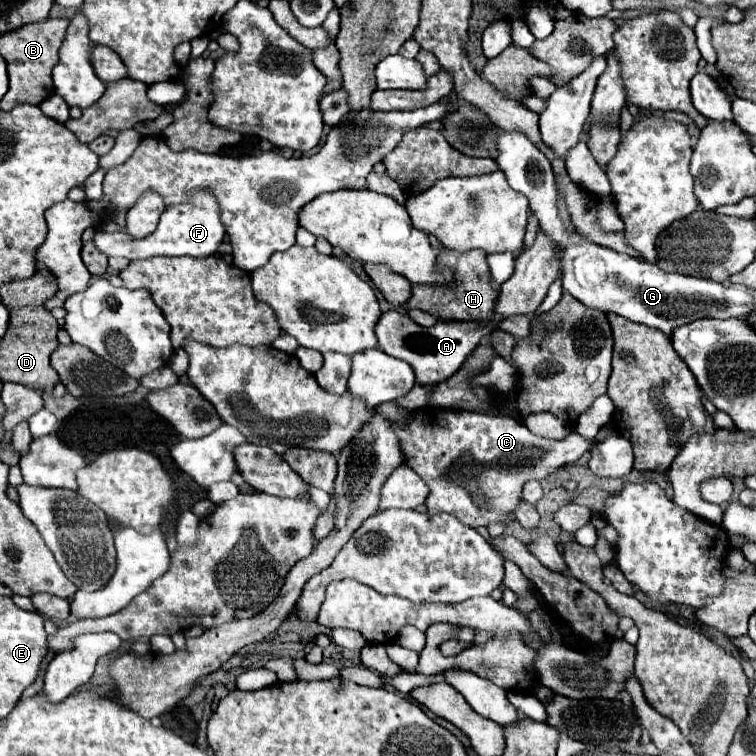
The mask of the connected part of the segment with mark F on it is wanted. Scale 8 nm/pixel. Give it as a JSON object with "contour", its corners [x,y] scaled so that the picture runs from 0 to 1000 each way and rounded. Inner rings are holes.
{"contour":[[[267,250],[262,255],[257,255],[257,261],[241,271],[230,271],[222,274],[214,287],[212,295],[206,300],[206,306],[193,313],[193,316],[177,316],[172,313],[167,306],[153,306],[153,308],[140,308],[140,306],[127,306],[124,311],[124,324],[143,340],[167,340],[172,345],[177,343],[198,343],[206,337],[220,337],[220,340],[241,340],[241,337],[251,337],[251,340],[278,340],[288,332],[294,316],[296,316],[296,303],[291,295],[291,276],[286,263],[278,255],[270,255]]]}

